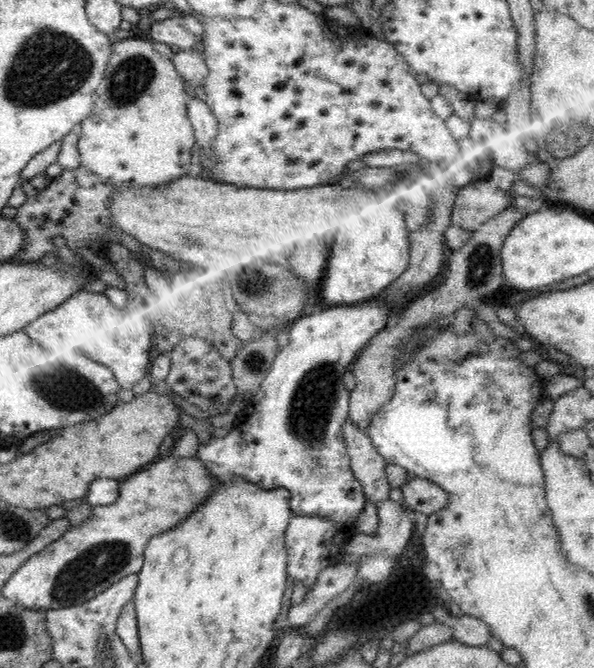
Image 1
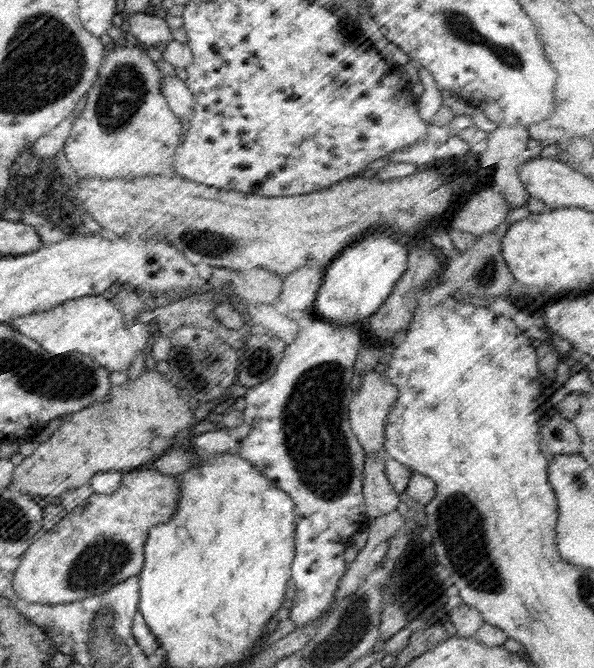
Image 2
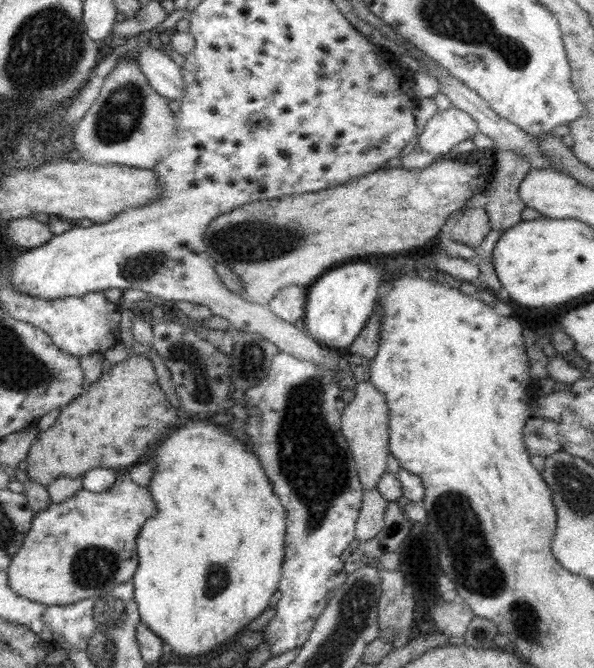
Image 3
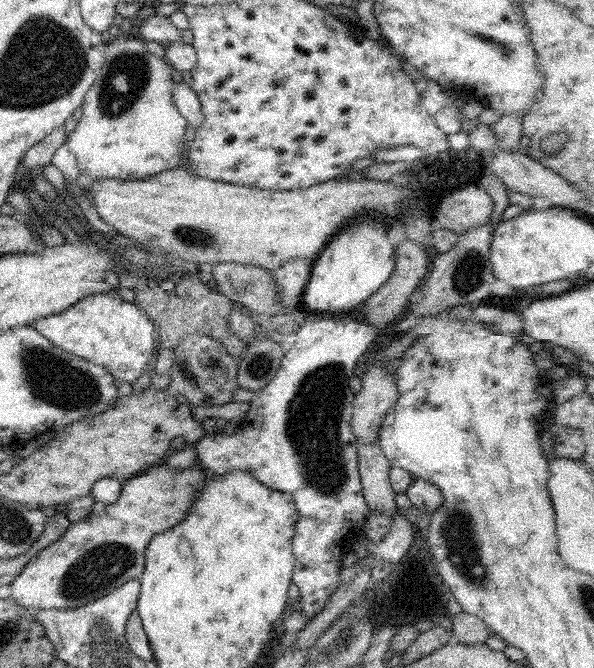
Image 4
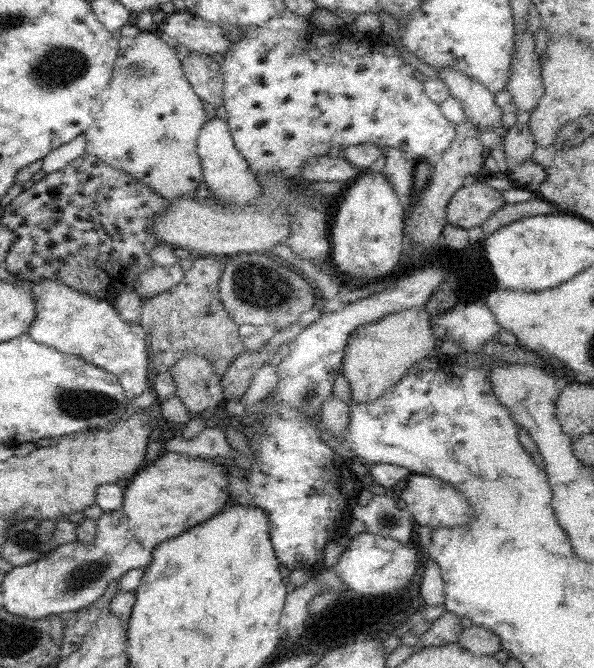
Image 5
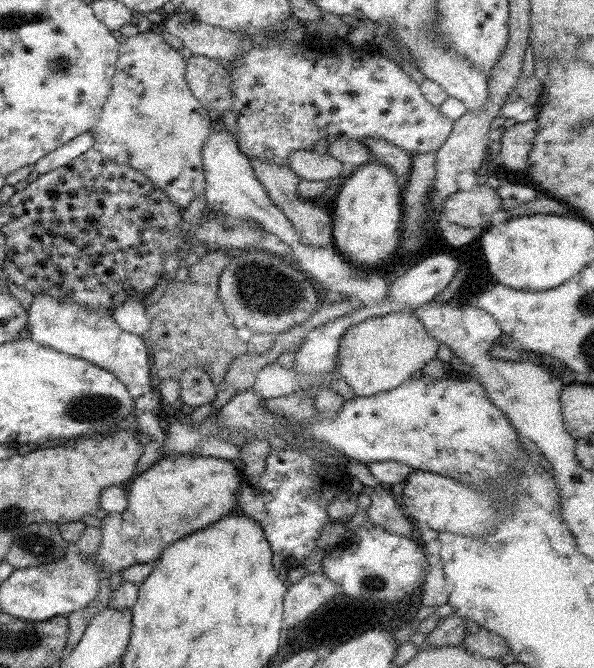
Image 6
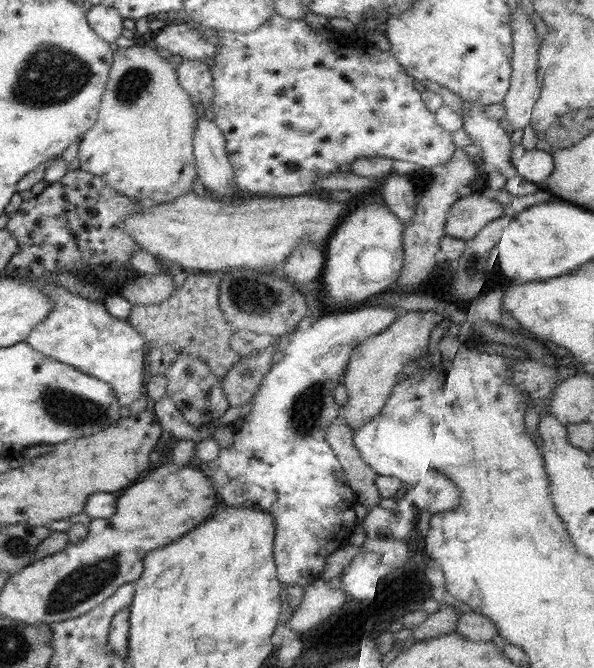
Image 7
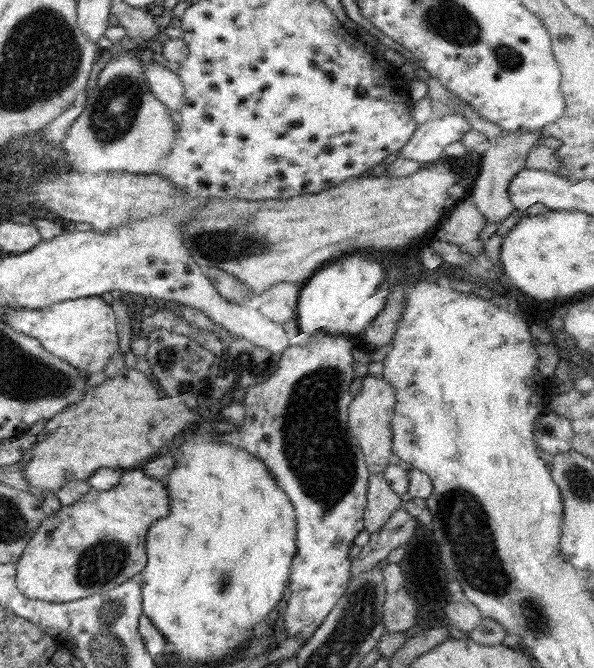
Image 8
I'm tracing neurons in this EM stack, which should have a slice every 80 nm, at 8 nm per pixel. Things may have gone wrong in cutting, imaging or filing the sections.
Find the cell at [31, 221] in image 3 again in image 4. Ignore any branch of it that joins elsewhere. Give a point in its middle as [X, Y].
[6, 236]

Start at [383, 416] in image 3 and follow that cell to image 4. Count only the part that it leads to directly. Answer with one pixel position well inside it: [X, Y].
[378, 393]

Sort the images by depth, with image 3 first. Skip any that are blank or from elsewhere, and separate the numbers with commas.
3, 8, 2, 4, 1, 7, 5, 6

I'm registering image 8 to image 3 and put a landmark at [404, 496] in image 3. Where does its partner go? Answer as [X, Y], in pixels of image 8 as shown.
[413, 492]

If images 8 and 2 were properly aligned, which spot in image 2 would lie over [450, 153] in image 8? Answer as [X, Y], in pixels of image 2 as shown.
[451, 152]

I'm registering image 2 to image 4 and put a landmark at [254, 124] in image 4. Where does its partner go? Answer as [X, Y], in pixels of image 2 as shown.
[254, 128]

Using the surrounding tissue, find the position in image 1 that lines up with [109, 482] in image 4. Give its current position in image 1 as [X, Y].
[105, 479]

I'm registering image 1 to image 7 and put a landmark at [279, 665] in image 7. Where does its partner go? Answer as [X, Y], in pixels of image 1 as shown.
[286, 653]

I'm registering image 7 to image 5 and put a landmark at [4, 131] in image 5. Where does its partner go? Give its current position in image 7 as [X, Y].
[1, 141]

